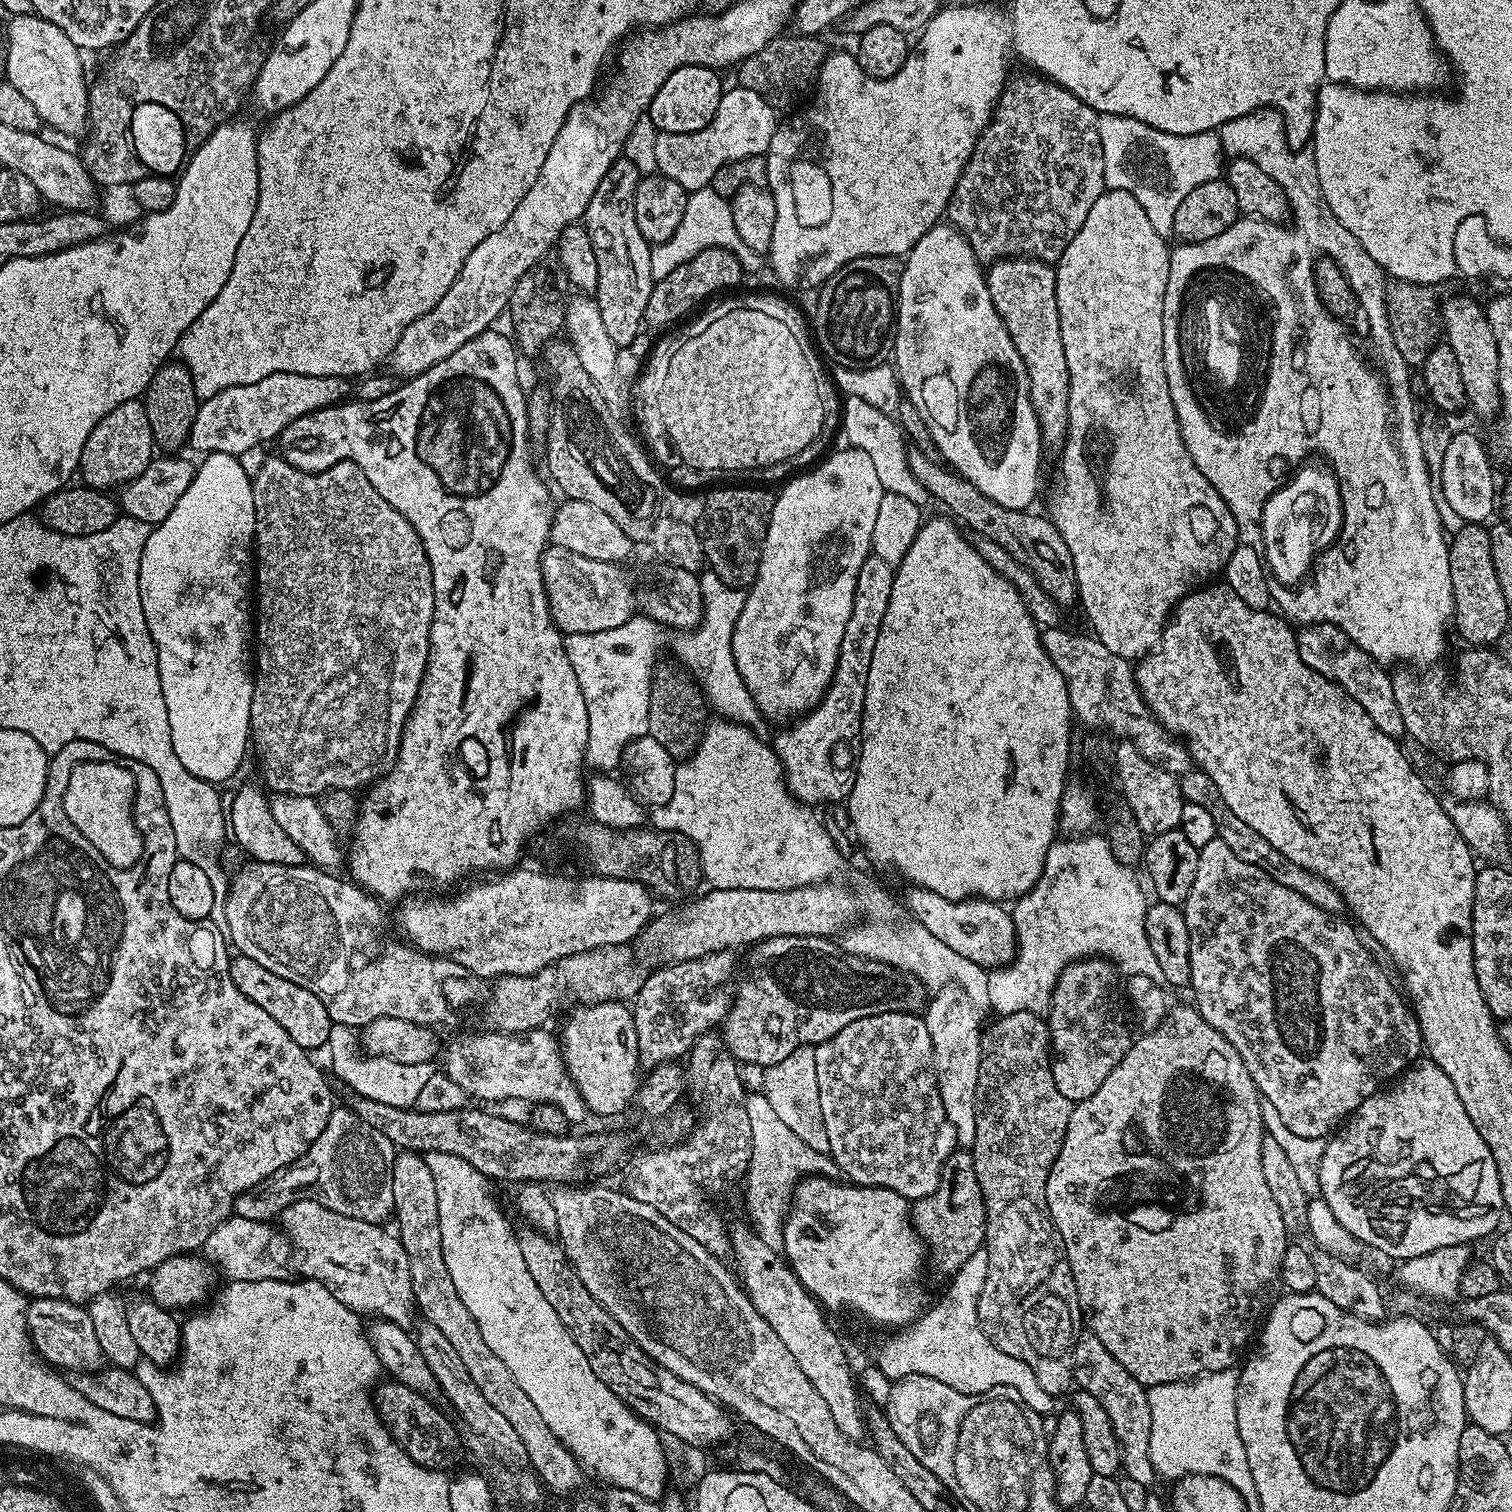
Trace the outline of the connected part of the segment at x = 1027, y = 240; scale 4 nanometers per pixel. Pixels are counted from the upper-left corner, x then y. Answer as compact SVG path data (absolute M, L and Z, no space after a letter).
M1039 74L1028 75L1032 76L1015 77L1004 85L992 119L977 138L948 203L947 223L964 235L984 266L1013 258L1059 260L1074 234L1082 230L1094 202L1106 191L1098 113L1060 84Z

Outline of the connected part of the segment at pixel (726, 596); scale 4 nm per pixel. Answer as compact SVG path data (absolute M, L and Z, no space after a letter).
M711 570L701 571L699 577L704 599L704 617L700 620L698 627L675 633L677 656L675 659L699 684L705 701L717 717L736 724L743 724L751 730L759 729L758 726L762 723L760 711L750 690L746 690L742 676L738 674L732 649L734 626L738 614L742 614L745 593L734 586L726 586L726 582L722 582L722 578L718 578L718 574L714 574Z

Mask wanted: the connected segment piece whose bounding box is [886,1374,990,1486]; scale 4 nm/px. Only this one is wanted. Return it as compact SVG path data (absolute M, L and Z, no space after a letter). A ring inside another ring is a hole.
M910 1374L892 1384L886 1403L886 1415L894 1434L902 1440L902 1446L906 1450L910 1450L910 1454L914 1454L914 1458L918 1458L918 1462L922 1462L922 1466L926 1466L926 1470L930 1470L930 1466L934 1466L934 1475L941 1482L946 1482L946 1486L954 1486L958 1482L958 1478L956 1478L956 1472L950 1470L952 1458L946 1456L948 1454L946 1450L950 1450L950 1446L940 1444L938 1450L932 1450L932 1456L922 1456L920 1454L922 1450L918 1450L918 1444L914 1444L914 1442L918 1438L922 1438L922 1434L930 1434L936 1438L950 1438L950 1422L966 1422L980 1404L986 1404L986 1400L990 1400L990 1392L962 1394L958 1390L954 1390L954 1386L946 1386L946 1382L938 1382L938 1378ZM944 1472L948 1474L946 1478L942 1478Z

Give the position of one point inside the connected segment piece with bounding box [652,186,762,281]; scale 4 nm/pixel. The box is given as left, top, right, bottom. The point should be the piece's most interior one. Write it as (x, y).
(709, 222)

